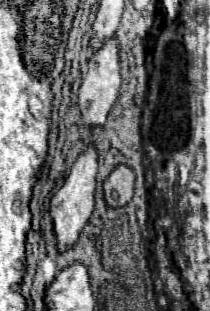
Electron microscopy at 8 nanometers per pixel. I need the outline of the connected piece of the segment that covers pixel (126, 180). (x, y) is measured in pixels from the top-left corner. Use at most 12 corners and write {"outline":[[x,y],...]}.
{"outline":[[118,165],[104,181],[110,207],[134,195],[134,171]]}

